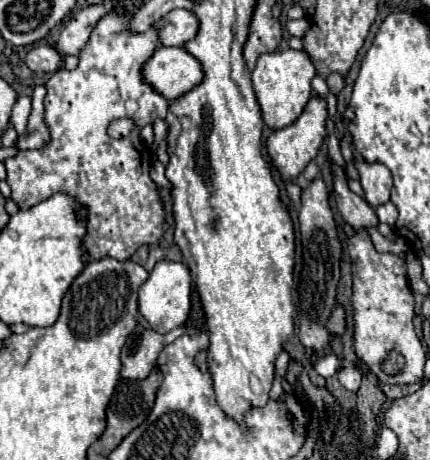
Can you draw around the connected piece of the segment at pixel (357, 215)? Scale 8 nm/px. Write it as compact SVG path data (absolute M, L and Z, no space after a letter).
M332 165L332 171L336 173L334 179L334 195L336 195L336 203L338 203L338 211L344 217L346 223L350 223L356 231L360 229L372 229L378 227L378 217L374 213L374 209L356 193L352 193L344 181L344 173L340 167Z

